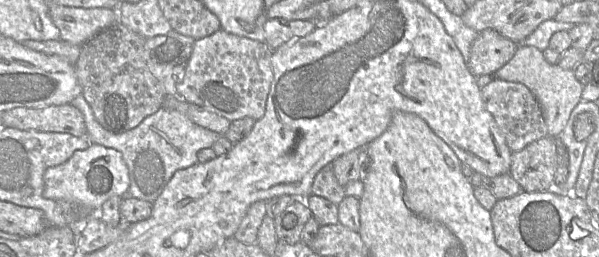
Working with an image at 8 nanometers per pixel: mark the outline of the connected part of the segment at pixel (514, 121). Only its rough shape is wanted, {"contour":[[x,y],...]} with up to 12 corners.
{"contour":[[494,77],[480,91],[512,152],[548,136],[524,84]]}

